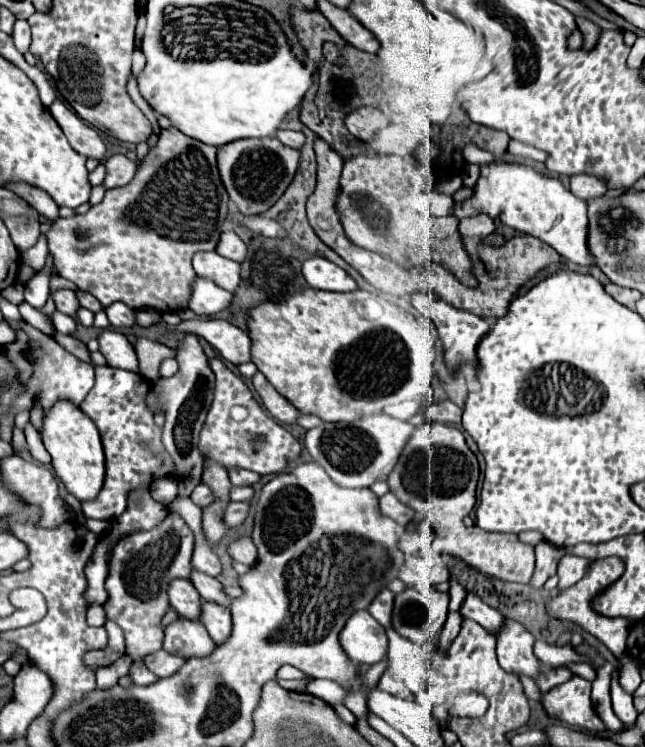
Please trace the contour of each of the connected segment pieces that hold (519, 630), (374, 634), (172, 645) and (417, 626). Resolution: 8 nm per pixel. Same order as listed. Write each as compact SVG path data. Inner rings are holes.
M509 621L509 629L497 637L497 659L507 673L527 675L531 679L541 675L541 661L533 655L535 637L515 621Z
M355 611L341 631L341 645L353 661L371 667L387 659L389 641L383 625L377 625L367 611Z
M181 617L165 629L163 649L183 659L191 659L211 655L217 649L217 645L209 637L201 621L185 621Z
M405 589L395 595L393 607L393 629L415 641L427 643L439 635L447 619L449 593L427 591L421 593L417 589Z

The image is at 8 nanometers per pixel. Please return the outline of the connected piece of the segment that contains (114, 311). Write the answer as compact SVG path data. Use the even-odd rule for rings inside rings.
M121 301L109 305L109 307L105 309L105 313L107 313L107 317L109 317L109 321L111 321L113 327L133 327L133 325L135 325L135 315L137 315L137 311L131 309L131 307L127 307L127 305L121 303Z

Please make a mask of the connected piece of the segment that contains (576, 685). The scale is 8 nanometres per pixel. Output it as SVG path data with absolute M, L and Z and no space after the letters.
M573 677L563 685L553 687L543 695L543 707L551 717L557 717L575 727L603 729L591 702L591 683L583 677Z

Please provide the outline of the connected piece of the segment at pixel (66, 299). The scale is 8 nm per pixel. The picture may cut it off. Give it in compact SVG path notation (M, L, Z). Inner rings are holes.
M59 289L57 293L53 293L53 299L55 299L55 305L57 305L57 311L61 311L61 313L65 313L65 315L69 315L69 317L75 317L77 311L81 309L75 291Z

